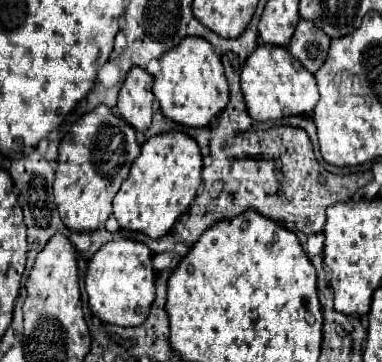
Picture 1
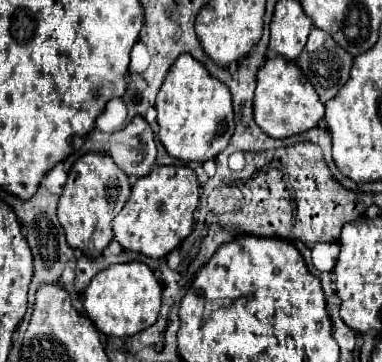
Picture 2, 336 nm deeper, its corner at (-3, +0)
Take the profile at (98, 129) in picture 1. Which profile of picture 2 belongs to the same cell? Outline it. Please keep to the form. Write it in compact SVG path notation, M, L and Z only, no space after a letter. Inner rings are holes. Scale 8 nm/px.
M87 153L83 155L71 169L67 183L63 187L63 195L59 199L59 221L65 229L67 241L73 249L79 249L85 257L97 259L103 249L113 239L111 221L119 215L125 201L131 195L129 177L113 165L113 159L103 153Z

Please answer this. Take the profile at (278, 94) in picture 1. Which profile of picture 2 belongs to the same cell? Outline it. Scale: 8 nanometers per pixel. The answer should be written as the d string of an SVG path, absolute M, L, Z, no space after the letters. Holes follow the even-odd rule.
M281 55L267 59L265 65L257 73L257 89L255 89L255 123L273 139L285 139L307 129L317 127L323 119L323 103L319 101L313 85L305 79L295 61L285 61Z

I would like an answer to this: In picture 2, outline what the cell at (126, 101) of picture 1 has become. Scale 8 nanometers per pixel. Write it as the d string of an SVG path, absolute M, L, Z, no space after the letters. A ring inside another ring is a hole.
M133 117L129 125L111 133L107 151L127 177L145 177L155 165L155 139L143 117Z

